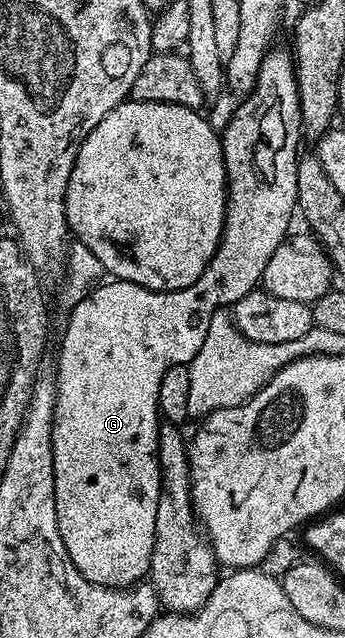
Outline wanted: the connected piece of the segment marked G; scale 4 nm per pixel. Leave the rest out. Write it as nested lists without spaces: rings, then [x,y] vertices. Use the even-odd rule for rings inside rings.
[[[274,49],[274,50],[271,50],[271,51],[270,51],[270,52],[269,52],[269,53],[267,53],[267,54],[266,54],[266,56],[265,56],[265,57],[264,57],[264,61],[263,61],[263,62],[262,62],[262,64],[261,64],[261,65],[260,65],[260,69],[259,69],[259,70],[258,70],[258,79],[257,79],[257,81],[255,81],[255,82],[254,82],[254,90],[253,90],[253,91],[251,91],[251,92],[250,92],[250,94],[249,94],[249,95],[247,95],[247,96],[245,96],[245,98],[243,98],[243,99],[242,99],[242,100],[241,100],[241,102],[239,102],[239,103],[242,103],[242,104],[240,104],[240,105],[239,105],[239,107],[238,107],[238,108],[236,108],[236,109],[235,109],[235,111],[234,111],[234,116],[232,116],[232,117],[231,117],[231,119],[230,119],[230,120],[228,120],[228,121],[227,121],[227,123],[226,123],[226,132],[225,132],[225,131],[224,131],[224,130],[223,130],[223,131],[222,131],[222,132],[221,132],[221,135],[220,135],[220,138],[221,138],[221,140],[222,140],[222,156],[223,156],[223,157],[224,157],[224,165],[225,165],[225,166],[226,166],[226,220],[225,220],[225,221],[224,221],[224,225],[223,225],[223,226],[222,226],[222,239],[221,239],[221,240],[220,240],[220,241],[219,241],[219,242],[218,242],[218,248],[217,248],[217,249],[216,249],[216,253],[215,253],[215,254],[214,254],[214,255],[213,255],[213,256],[212,256],[212,257],[211,257],[211,259],[210,259],[210,264],[208,264],[208,266],[206,266],[206,268],[205,268],[205,269],[204,269],[204,273],[203,273],[203,274],[202,274],[202,275],[201,275],[201,277],[200,277],[200,278],[199,278],[199,279],[197,279],[197,281],[196,281],[196,282],[194,282],[194,284],[192,284],[192,286],[191,286],[191,287],[189,287],[189,288],[188,288],[188,289],[180,289],[180,290],[179,290],[179,291],[149,291],[149,289],[148,289],[148,288],[147,288],[147,287],[141,287],[141,286],[140,286],[140,285],[136,285],[136,284],[135,284],[135,283],[123,283],[123,282],[121,282],[121,281],[106,281],[106,282],[103,282],[103,283],[102,283],[102,284],[101,284],[101,285],[99,285],[99,286],[97,286],[97,287],[95,287],[95,288],[94,288],[94,290],[93,290],[93,291],[89,291],[89,292],[88,292],[88,294],[87,294],[87,295],[86,295],[86,296],[85,296],[85,297],[84,297],[84,298],[83,298],[83,299],[81,299],[81,300],[80,300],[80,301],[79,301],[79,303],[78,303],[78,304],[77,304],[77,305],[76,305],[76,306],[74,306],[74,307],[71,307],[71,308],[69,308],[69,311],[68,311],[68,314],[70,314],[70,320],[68,320],[68,321],[67,321],[67,323],[66,323],[66,332],[64,332],[64,333],[63,333],[63,335],[62,335],[62,348],[60,348],[60,349],[59,349],[59,351],[58,351],[58,375],[57,375],[57,374],[56,374],[56,386],[57,386],[57,388],[58,388],[58,396],[57,396],[57,397],[56,397],[56,405],[55,405],[55,406],[54,406],[54,428],[53,428],[53,429],[52,429],[52,457],[53,457],[53,458],[54,458],[54,500],[55,500],[55,501],[56,501],[56,521],[57,521],[57,522],[58,522],[58,528],[59,528],[59,529],[60,529],[60,537],[61,537],[61,538],[62,538],[62,540],[63,540],[63,541],[64,541],[64,549],[68,549],[68,553],[69,553],[69,554],[70,554],[70,556],[71,556],[71,557],[72,557],[72,561],[73,561],[73,562],[74,562],[74,564],[75,564],[75,565],[76,565],[76,569],[80,569],[80,573],[81,573],[81,574],[82,574],[82,576],[84,576],[84,577],[85,577],[85,578],[86,578],[86,579],[87,579],[87,580],[88,580],[88,581],[89,581],[89,583],[99,583],[99,585],[100,585],[100,586],[101,586],[101,587],[116,587],[116,588],[119,588],[119,589],[129,589],[129,588],[131,588],[131,587],[133,587],[133,586],[135,586],[135,584],[137,584],[137,583],[138,583],[138,582],[139,582],[139,581],[142,581],[142,580],[145,580],[145,579],[146,579],[146,578],[147,578],[147,575],[148,575],[148,572],[149,572],[149,570],[150,570],[150,558],[151,558],[151,557],[152,557],[152,545],[153,545],[153,544],[154,544],[154,534],[155,534],[155,533],[156,533],[156,509],[157,509],[157,508],[158,508],[158,502],[159,502],[159,501],[160,501],[160,493],[161,493],[161,492],[162,492],[162,472],[161,472],[161,471],[159,471],[159,470],[158,470],[158,456],[157,456],[157,454],[158,454],[158,428],[159,428],[159,426],[160,426],[160,412],[159,412],[159,410],[158,410],[158,394],[159,394],[159,393],[160,393],[160,377],[164,377],[164,373],[168,373],[168,369],[172,369],[172,365],[188,365],[188,364],[190,364],[190,363],[191,363],[191,361],[193,361],[193,359],[194,359],[194,358],[195,358],[195,357],[196,357],[196,353],[200,353],[200,345],[204,345],[204,337],[208,337],[208,321],[212,321],[212,317],[213,317],[213,316],[214,316],[214,313],[215,313],[215,311],[217,311],[217,310],[219,310],[219,309],[230,309],[230,308],[233,308],[233,306],[234,306],[234,304],[236,304],[236,303],[238,303],[238,302],[239,302],[239,301],[241,301],[241,300],[242,300],[242,299],[243,299],[243,297],[244,297],[244,296],[245,296],[245,295],[247,295],[247,293],[248,293],[248,292],[249,292],[249,291],[253,291],[253,290],[255,290],[255,288],[257,288],[257,287],[258,287],[258,286],[259,286],[259,284],[261,284],[261,281],[262,281],[262,274],[263,274],[263,273],[264,273],[264,269],[268,269],[268,261],[272,261],[272,253],[276,253],[276,249],[280,249],[280,245],[281,245],[281,244],[282,244],[282,243],[284,243],[284,242],[286,242],[286,240],[287,240],[287,238],[288,238],[288,236],[289,236],[289,235],[290,235],[290,234],[291,234],[291,231],[290,231],[290,222],[292,222],[292,221],[293,221],[293,219],[294,219],[294,215],[295,215],[295,219],[296,219],[296,212],[297,212],[297,211],[298,211],[298,194],[297,194],[297,193],[296,193],[296,173],[297,173],[297,172],[298,172],[298,160],[299,160],[299,158],[300,158],[300,150],[299,150],[299,151],[298,151],[298,142],[300,142],[300,141],[301,141],[301,142],[303,142],[303,139],[304,139],[304,132],[303,132],[303,130],[302,130],[302,114],[301,114],[301,113],[300,113],[300,97],[299,97],[299,96],[298,96],[298,72],[297,72],[297,70],[296,70],[296,63],[295,63],[295,60],[294,60],[294,59],[293,59],[293,58],[292,58],[292,55],[291,55],[291,52],[290,52],[290,51],[289,51],[289,50],[286,50],[286,51],[277,51],[277,49]]]

